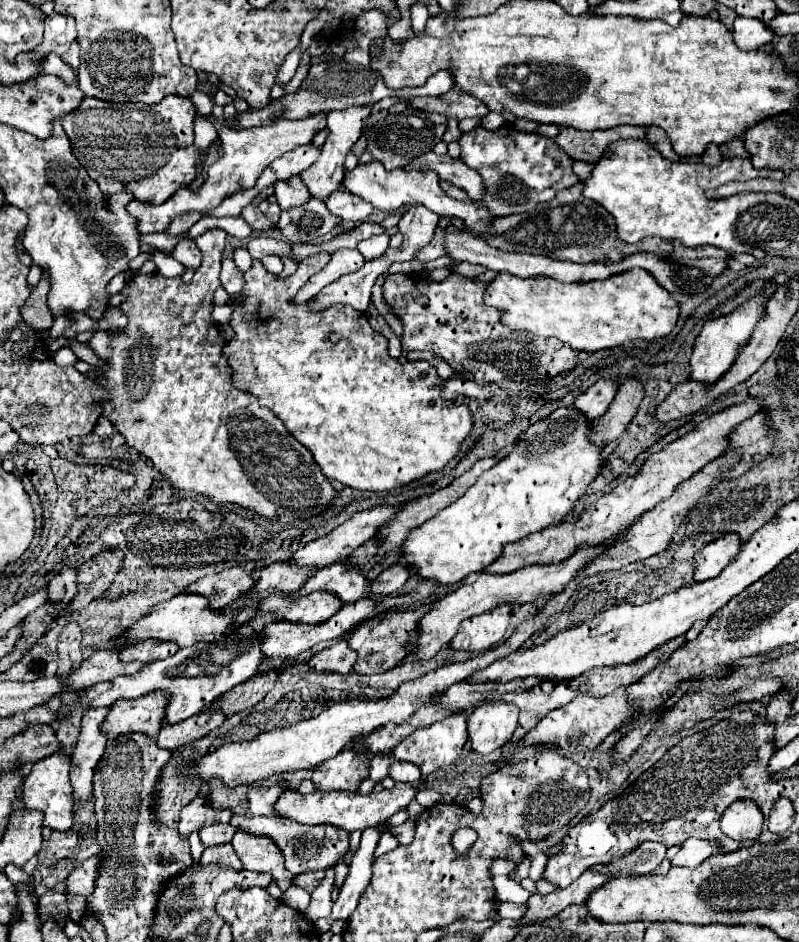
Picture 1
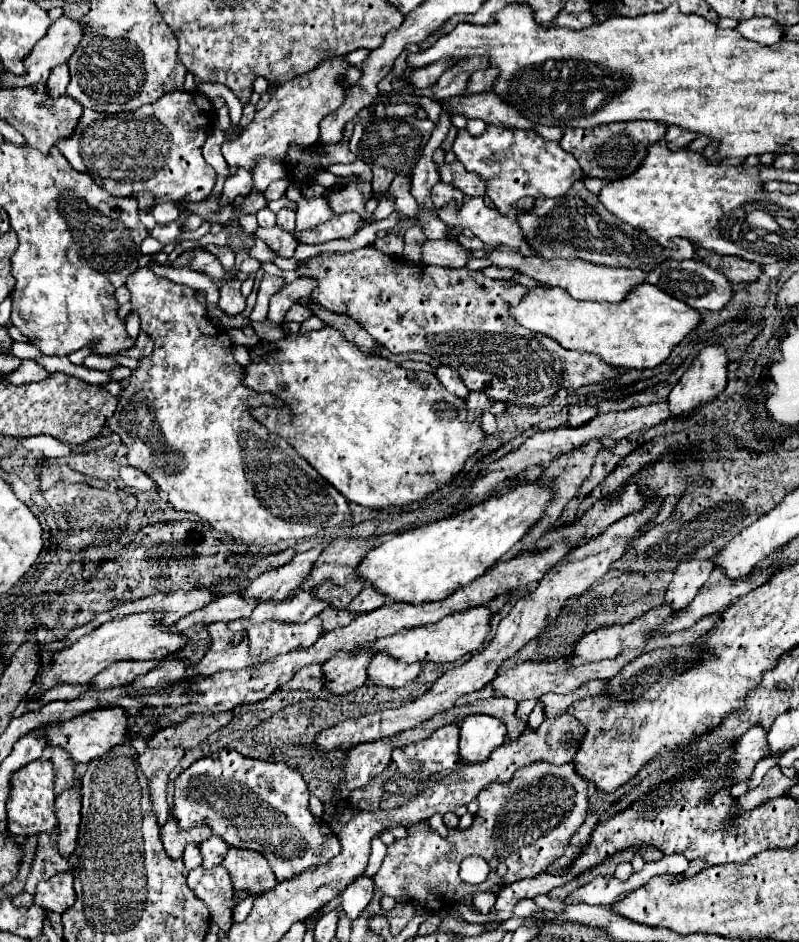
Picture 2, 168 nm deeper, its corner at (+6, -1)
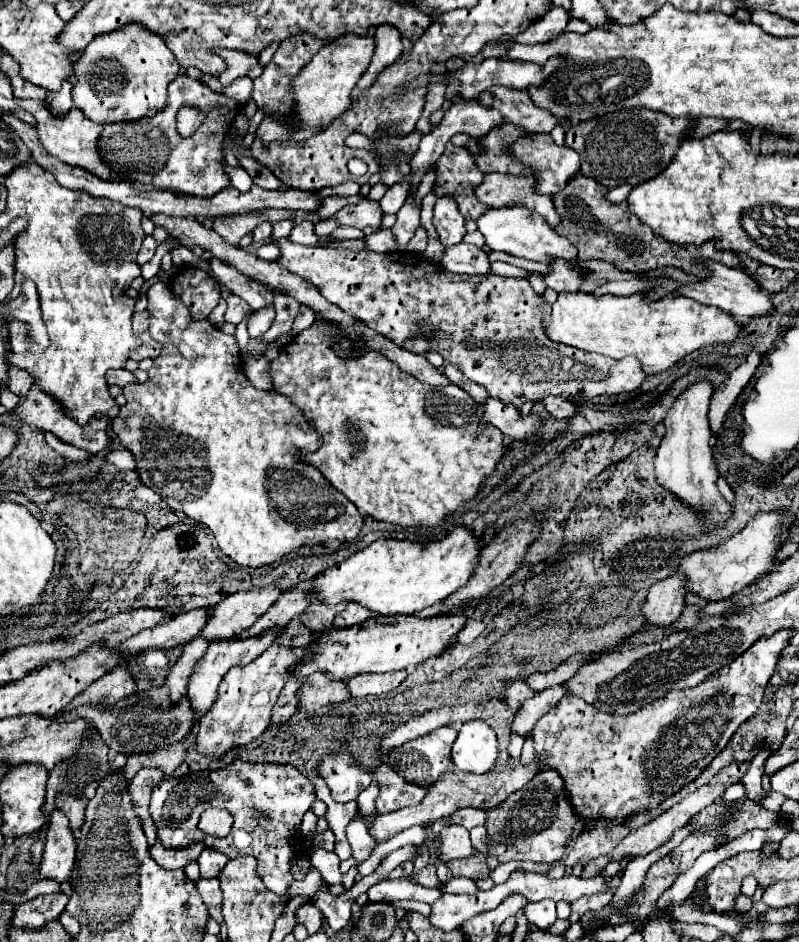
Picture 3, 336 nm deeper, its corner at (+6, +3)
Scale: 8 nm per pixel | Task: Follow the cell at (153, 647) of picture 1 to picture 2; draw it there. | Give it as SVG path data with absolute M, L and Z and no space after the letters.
M152 660L148 662L112 662L108 670L102 670L100 674L96 674L96 678L92 678L92 688L106 690L106 688L122 686L126 682L132 682L136 676L146 674L152 668L156 668L156 662Z

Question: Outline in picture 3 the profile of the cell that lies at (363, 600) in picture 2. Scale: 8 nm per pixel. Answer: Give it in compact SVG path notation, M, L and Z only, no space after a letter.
M348 604L346 610L342 610L342 612L334 618L334 628L350 628L350 626L358 626L358 624L366 622L370 616L372 616L370 610L366 610L364 606Z

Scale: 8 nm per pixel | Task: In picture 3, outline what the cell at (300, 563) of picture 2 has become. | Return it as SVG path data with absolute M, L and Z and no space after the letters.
M274 586L252 588L248 592L236 592L220 600L208 614L208 622L198 636L206 640L228 640L248 630L258 616L262 616L280 596Z

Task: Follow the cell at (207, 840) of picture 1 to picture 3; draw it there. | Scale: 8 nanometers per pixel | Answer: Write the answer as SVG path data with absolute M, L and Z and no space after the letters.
M204 848L200 858L198 858L202 878L218 878L220 870L226 864L228 864L228 856L224 856L224 854L216 852L216 850L210 850L210 848Z

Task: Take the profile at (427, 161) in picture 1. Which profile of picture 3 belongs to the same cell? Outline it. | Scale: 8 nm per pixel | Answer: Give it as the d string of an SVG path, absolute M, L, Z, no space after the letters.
M486 174L484 182L476 188L476 198L488 206L524 206L530 212L544 216L552 228L560 224L552 196L538 194L536 180L532 176L520 178L510 174Z

